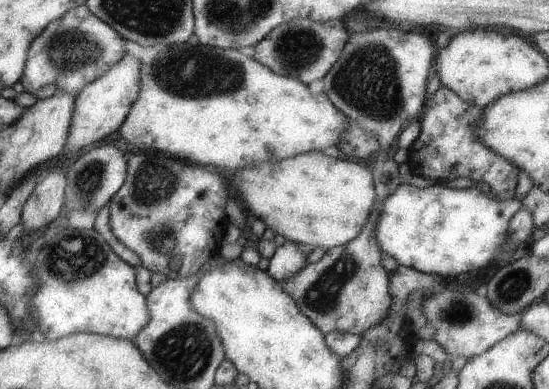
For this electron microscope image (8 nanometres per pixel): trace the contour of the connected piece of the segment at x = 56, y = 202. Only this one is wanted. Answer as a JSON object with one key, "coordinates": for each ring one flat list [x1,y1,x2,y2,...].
{"coordinates":[[55,168,45,174,25,204,21,220,25,231,48,226,60,216,67,184,66,170]]}

